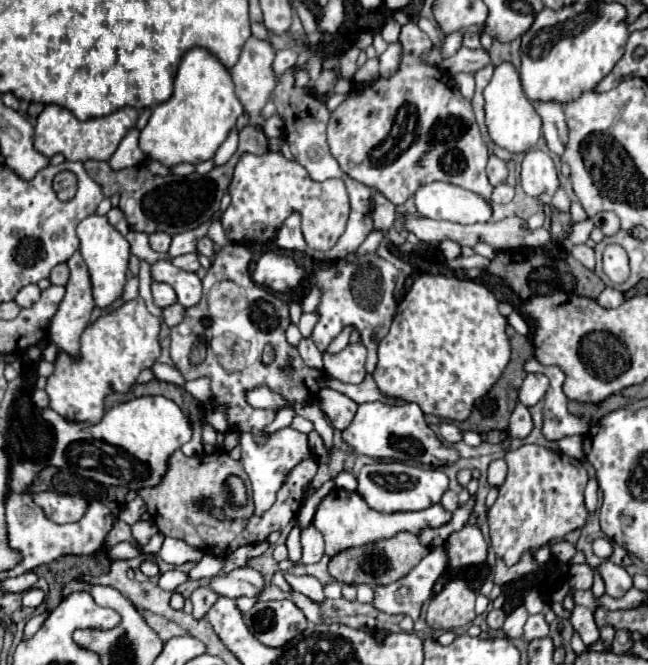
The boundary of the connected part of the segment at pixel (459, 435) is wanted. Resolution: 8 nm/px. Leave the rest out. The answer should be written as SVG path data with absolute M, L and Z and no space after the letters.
M453 422L441 424L441 436L443 436L449 444L455 444L455 442L461 442L461 440L463 440L463 432L461 432Z

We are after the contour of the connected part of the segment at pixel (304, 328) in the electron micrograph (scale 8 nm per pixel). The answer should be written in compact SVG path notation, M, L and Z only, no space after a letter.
M315 312L303 314L301 320L299 320L299 330L301 330L301 334L303 334L305 338L309 338L311 332L313 332L313 328L315 328L315 324L317 324L317 314L315 314Z

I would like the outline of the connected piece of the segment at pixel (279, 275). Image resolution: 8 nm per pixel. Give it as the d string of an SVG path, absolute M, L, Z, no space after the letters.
M269 251L263 253L257 260L253 280L271 290L285 292L299 286L299 282L303 280L303 270L295 264L291 256L279 254L277 260L277 252Z

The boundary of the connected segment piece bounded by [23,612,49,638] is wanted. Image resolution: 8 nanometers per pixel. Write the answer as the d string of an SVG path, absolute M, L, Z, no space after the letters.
M43 612L43 614L37 614L37 616L33 616L27 624L25 624L25 636L23 638L31 638L39 628L41 628L41 624L45 622L45 618L47 618L49 614L47 612Z

